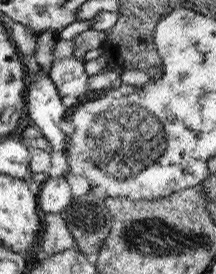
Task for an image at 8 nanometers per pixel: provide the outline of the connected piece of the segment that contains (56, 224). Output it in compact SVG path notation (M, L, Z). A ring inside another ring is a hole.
M44 213L39 256L50 256L75 247L75 239L66 220L58 213Z

